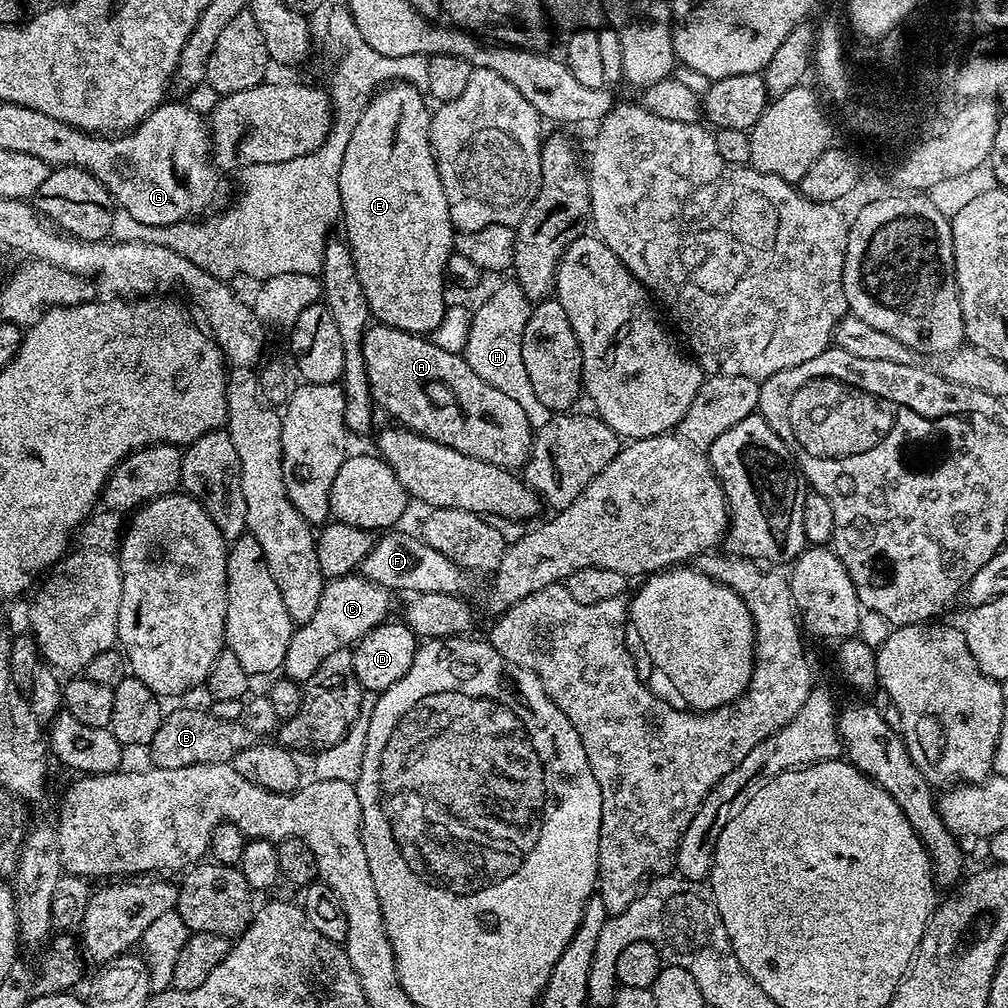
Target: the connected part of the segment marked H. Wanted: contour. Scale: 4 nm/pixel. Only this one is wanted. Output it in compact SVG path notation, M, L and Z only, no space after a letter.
M514 280L500 285L473 311L471 328L462 355L484 382L489 382L490 386L509 394L518 406L522 406L533 429L538 429L551 419L552 413L542 402L538 402L529 374L522 365L522 333L529 321L531 309L531 301Z

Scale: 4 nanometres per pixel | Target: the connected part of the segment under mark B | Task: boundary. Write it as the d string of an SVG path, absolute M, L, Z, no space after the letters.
M180 708L177 712L169 711L158 726L152 743L147 745L146 752L157 768L178 770L182 766L199 764L231 764L239 752L246 750L258 738L240 720L223 721L215 716L212 710L203 712L200 708Z

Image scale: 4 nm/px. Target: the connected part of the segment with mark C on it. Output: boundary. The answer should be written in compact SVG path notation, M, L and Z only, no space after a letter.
M360 574L328 580L322 590L322 598L318 598L318 610L314 610L310 622L299 625L293 631L290 646L286 650L283 675L297 682L309 680L314 670L318 670L318 666L330 658L330 654L343 648L351 649L370 629L385 623L389 619L392 599L394 596L389 589L365 580Z

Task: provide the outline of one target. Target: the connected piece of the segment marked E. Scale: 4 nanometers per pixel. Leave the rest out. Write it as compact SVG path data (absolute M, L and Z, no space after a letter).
M386 83L376 92L350 137L338 174L338 190L341 192L343 235L354 254L358 282L362 282L369 313L391 328L432 334L446 311L444 280L446 284L448 259L454 251L454 229L436 155L432 153L432 112L424 105L424 100L425 93L408 83Z

